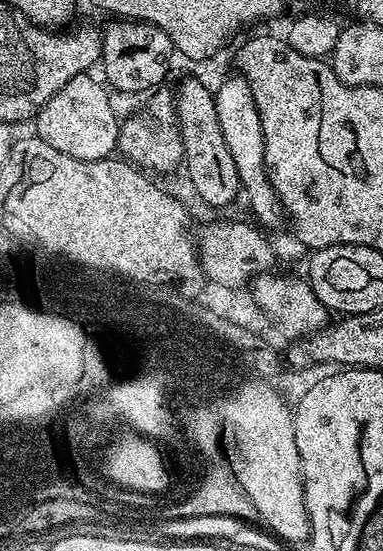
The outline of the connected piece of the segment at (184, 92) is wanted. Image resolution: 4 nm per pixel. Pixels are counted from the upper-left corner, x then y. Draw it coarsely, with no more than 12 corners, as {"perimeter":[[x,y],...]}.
{"perimeter":[[186,77],[174,93],[184,170],[222,209],[239,200],[238,168],[211,86]]}

